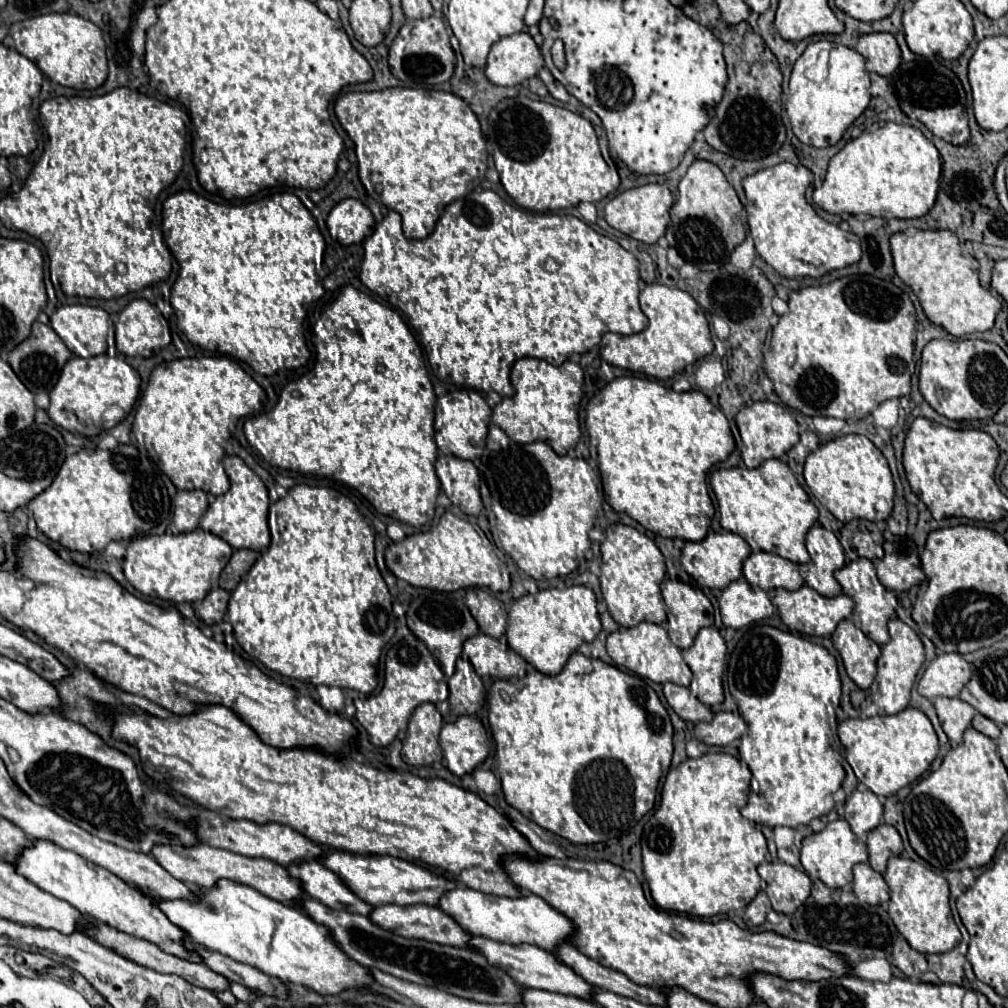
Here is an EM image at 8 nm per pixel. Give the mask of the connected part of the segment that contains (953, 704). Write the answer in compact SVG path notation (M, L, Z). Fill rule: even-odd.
M943 696L935 700L935 710L939 716L941 728L945 730L945 734L953 744L959 744L963 740L963 732L971 724L977 712L971 704L963 702L961 698L943 698Z

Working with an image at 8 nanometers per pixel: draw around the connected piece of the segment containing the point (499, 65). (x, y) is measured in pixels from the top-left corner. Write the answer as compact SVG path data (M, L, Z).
M529 32L505 36L491 46L485 76L497 86L517 86L543 68L541 48Z

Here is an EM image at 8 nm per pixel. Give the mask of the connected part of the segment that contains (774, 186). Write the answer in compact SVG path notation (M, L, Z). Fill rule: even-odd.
M791 162L765 168L743 180L747 196L747 224L755 242L755 250L785 278L819 278L831 270L851 266L861 258L857 236L853 232L843 232L839 226L817 216L813 206L807 202L805 190L811 182L811 170Z

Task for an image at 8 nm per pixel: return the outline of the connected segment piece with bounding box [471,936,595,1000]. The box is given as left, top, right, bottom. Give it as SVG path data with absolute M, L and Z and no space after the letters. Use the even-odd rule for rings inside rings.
M473 936L471 946L477 948L493 966L505 970L509 976L513 976L519 984L523 984L527 988L545 988L547 992L561 992L565 996L577 996L583 1000L593 1000L593 996L589 996L589 992L593 992L595 986L585 982L581 976L577 976L577 972L573 972L573 968L569 968L567 964L557 960L557 956L547 952L547 950L541 950L537 946L531 946L531 944L511 946L511 944L495 942L495 940L481 938L481 936Z

